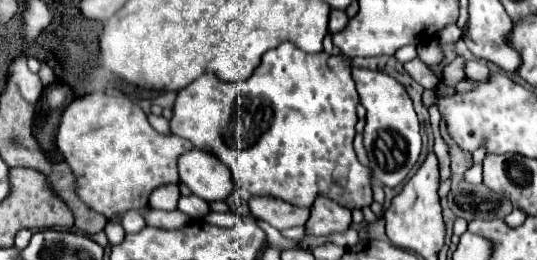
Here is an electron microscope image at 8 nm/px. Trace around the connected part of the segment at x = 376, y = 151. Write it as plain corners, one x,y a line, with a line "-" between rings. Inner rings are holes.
352,67
352,79
356,83
362,105
366,107
366,127
364,127
364,147
368,151
370,167
374,179
382,185
400,185
412,167
416,165
422,149
420,123
412,107
412,99
406,89
390,75
380,71
370,71
362,67

